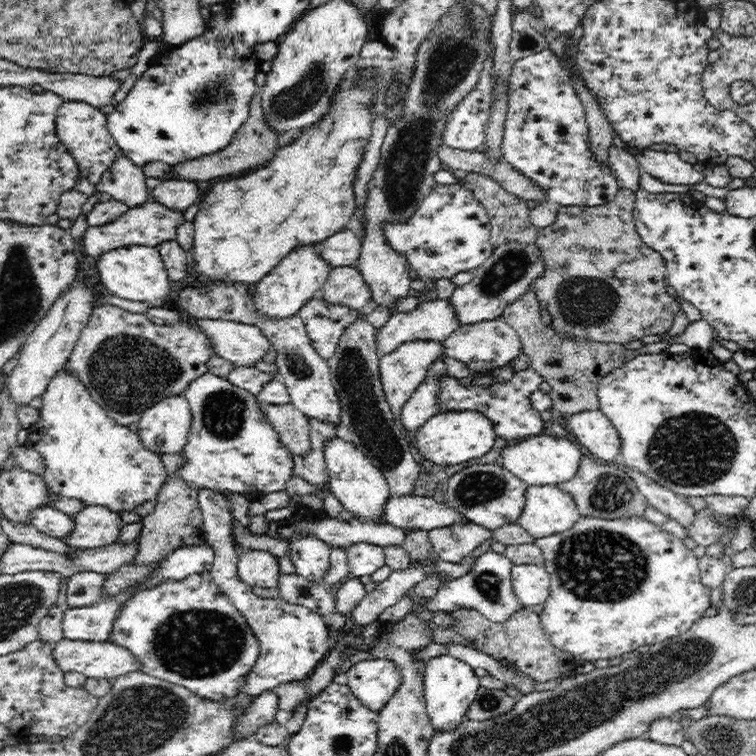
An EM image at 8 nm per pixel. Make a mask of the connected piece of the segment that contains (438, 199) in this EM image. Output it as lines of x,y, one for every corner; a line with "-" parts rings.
437,182
435,190
408,222
386,224
384,229
388,243
406,253
412,275
422,279
449,280
460,272
473,272
492,256
495,248
490,240
487,211
462,183
445,185

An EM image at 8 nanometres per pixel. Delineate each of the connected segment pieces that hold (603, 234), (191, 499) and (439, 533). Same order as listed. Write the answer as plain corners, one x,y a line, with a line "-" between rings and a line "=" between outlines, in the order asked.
621,188
615,200
608,202
600,207
556,207
555,211
557,219
550,227
539,229
535,244
542,249
545,262
547,262
547,272
536,279
532,284
532,292
536,295
536,300
541,308
548,310
552,322
551,327
562,338
576,338
592,340
594,342
602,343
616,343
628,344
632,340
640,340
642,336
650,336
650,334
665,335
672,322
674,316
680,310
676,300
666,291
666,264
664,263
663,256
656,252
655,249
650,248
647,244
643,243
639,232
636,230
635,222
633,219
635,210
635,192
629,189
=
169,471
165,480
161,482
160,492
156,494
155,509
141,521
143,527
137,538
139,551
130,563
151,563
152,561
155,563
166,558
175,548
206,543
206,531
198,496
199,491
195,487
188,484
182,476
=
466,521
433,528
427,533
436,556
446,562
460,563
482,542
492,537
493,531

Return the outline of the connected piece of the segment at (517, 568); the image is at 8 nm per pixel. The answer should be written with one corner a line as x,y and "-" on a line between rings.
513,564
509,578
513,594
525,607
544,604
549,596
551,580
544,564

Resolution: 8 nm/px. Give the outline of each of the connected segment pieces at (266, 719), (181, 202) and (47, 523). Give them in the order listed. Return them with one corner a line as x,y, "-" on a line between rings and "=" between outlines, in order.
265,691
260,696
254,698
252,704
236,718
234,727
234,737
236,739
246,739
254,734
261,726
274,721
274,716
278,712
278,697
272,691
=
170,179
162,181
152,190
154,200
174,211
186,211
196,204
200,192
194,181
=
40,507
32,512
30,524
33,524
40,532
48,536
64,539
75,530
75,521
70,515
64,514
52,507

